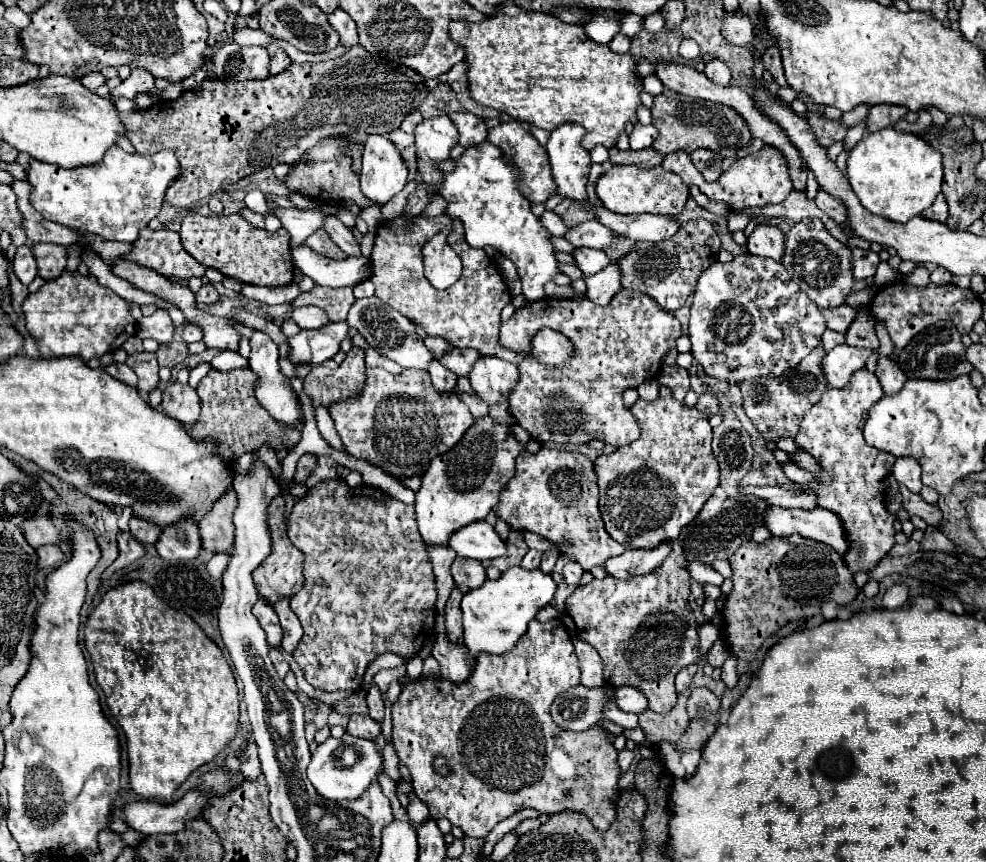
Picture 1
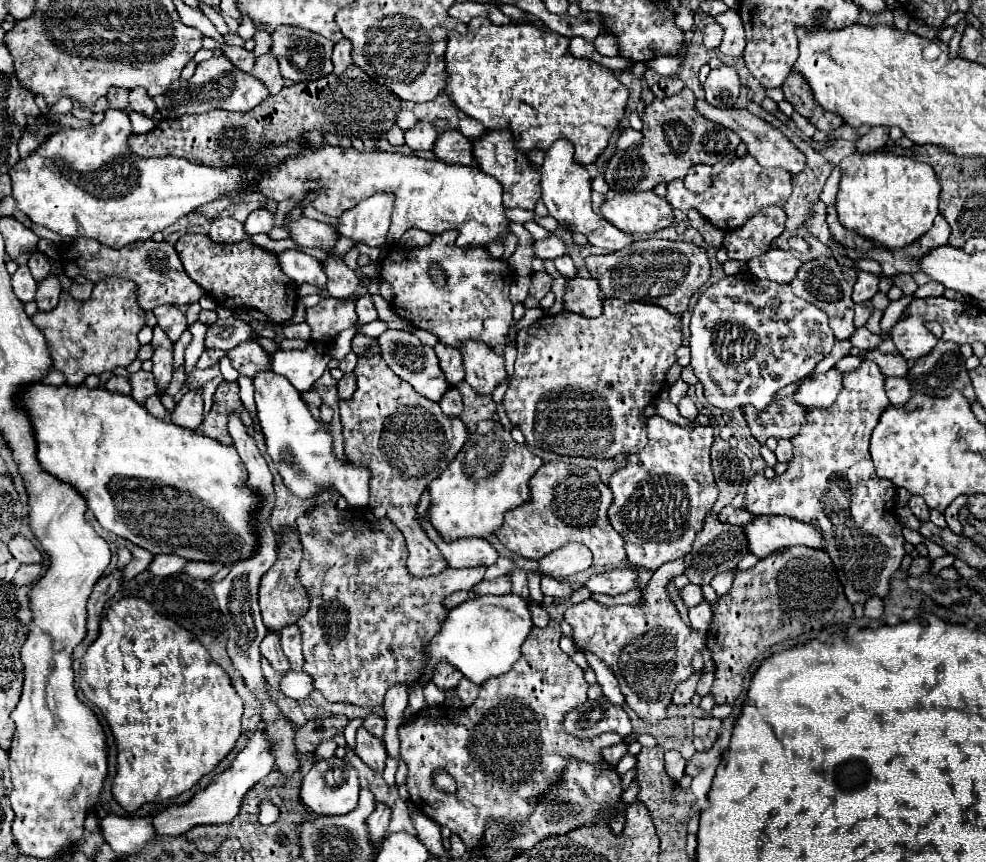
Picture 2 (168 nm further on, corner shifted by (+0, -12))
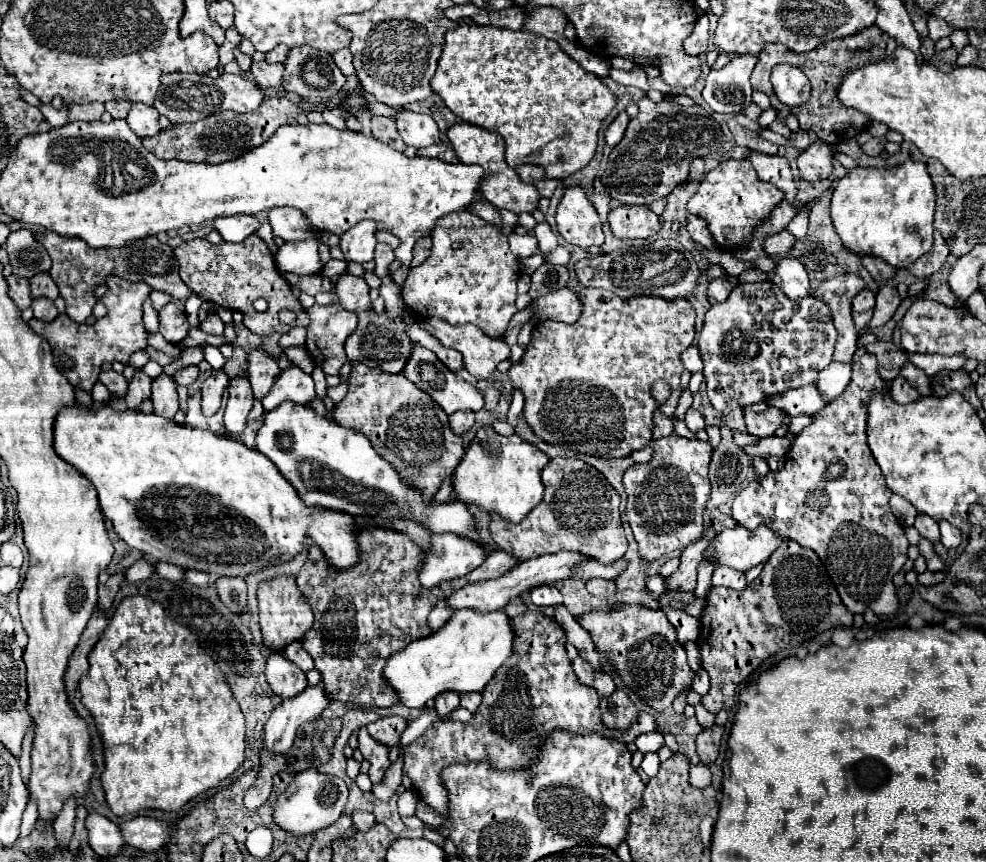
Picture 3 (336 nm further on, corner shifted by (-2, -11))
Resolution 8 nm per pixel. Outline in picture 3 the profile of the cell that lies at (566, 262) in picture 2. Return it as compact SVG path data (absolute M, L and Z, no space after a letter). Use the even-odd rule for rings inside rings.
M557 246L555 250L547 252L545 260L547 260L549 264L563 264L563 266L565 266L565 264L569 262L569 252L567 252L563 246Z

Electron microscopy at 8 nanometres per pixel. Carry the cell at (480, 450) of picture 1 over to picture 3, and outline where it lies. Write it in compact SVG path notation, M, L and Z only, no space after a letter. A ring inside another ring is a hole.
M483 426L455 468L453 494L469 506L479 506L489 514L497 512L507 520L519 522L543 500L541 470L547 462L549 456L545 452L521 440L517 434L501 436L491 426Z

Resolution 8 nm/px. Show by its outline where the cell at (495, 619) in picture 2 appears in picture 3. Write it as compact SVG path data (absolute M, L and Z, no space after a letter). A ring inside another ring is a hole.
M503 610L477 616L477 612L457 612L435 634L415 640L401 652L389 656L385 666L385 682L399 696L407 708L423 708L427 700L441 692L483 692L485 684L493 678L495 670L511 656L513 630L509 616Z

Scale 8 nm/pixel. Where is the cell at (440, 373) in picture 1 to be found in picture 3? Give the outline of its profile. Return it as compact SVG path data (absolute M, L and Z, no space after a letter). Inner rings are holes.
M455 412L453 416L449 416L449 422L451 422L453 432L463 436L475 424L475 414L473 412Z

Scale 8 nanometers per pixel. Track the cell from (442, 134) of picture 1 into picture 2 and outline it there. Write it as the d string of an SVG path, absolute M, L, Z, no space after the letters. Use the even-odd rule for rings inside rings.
M419 121L413 129L405 131L405 143L415 151L433 149L435 141L437 141L437 129L425 121Z

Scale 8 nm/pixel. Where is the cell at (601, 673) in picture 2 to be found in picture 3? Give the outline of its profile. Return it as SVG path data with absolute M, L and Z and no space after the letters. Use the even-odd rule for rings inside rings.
M557 606L557 608L555 608L555 618L557 618L557 622L563 626L563 630L565 630L565 634L567 634L567 640L579 650L579 656L585 658L585 660L589 660L589 664L593 664L593 666L599 670L599 668L601 668L601 664L599 664L599 654L597 654L597 650L595 650L595 644L593 644L591 636L575 622L575 618L567 612L565 606Z

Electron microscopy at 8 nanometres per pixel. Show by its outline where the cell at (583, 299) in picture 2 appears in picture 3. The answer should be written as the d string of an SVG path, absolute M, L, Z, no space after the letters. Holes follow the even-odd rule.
M561 288L557 292L549 292L545 296L539 296L533 300L533 316L531 324L543 322L543 320L555 320L563 324L575 324L577 316L581 314L581 302L577 300L575 292L569 288Z

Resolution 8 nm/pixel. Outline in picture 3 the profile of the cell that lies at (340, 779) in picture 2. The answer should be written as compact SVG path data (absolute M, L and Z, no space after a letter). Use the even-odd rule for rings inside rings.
M309 768L309 770L297 772L295 780L289 784L289 788L281 794L281 798L275 800L273 820L281 830L285 830L297 838L311 836L317 830L331 826L345 810L345 802L347 802L347 786L341 778L327 776L315 768Z

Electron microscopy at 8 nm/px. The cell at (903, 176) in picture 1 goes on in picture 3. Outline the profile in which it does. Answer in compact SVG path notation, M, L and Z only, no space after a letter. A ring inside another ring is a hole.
M905 162L897 168L855 168L839 180L831 198L831 220L843 246L857 256L875 256L893 268L907 268L933 246L935 192L923 162Z

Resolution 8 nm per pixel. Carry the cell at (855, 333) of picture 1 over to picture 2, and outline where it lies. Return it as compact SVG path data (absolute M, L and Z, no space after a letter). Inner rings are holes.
M883 339L879 347L865 351L863 359L875 361L885 377L905 377L907 375L907 361L903 359L903 355L899 355L891 339Z

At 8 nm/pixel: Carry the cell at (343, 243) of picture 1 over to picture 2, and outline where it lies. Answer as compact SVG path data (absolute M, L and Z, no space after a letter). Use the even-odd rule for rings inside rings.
M305 217L295 223L289 223L289 237L301 247L317 247L327 253L333 253L333 247L339 239L335 227Z

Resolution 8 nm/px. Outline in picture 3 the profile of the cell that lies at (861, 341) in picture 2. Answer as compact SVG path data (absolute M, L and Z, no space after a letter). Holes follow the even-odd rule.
M873 342L865 348L869 354L875 354L877 356L877 368L879 368L879 376L891 384L901 368L909 362L907 360L907 354L895 344L895 342Z

